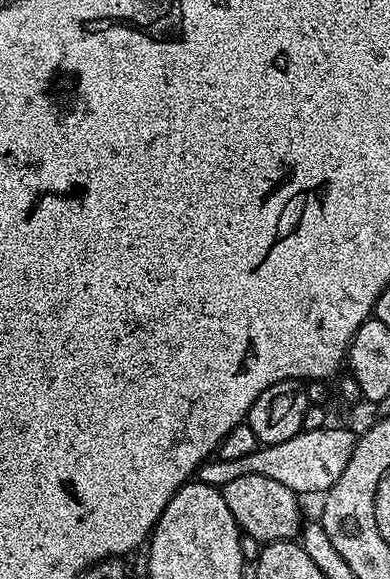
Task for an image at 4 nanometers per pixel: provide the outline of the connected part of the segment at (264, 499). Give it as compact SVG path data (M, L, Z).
M263 475L239 476L223 488L227 508L235 516L238 527L246 538L254 538L261 544L281 540L292 541L301 527L300 499L287 486Z

